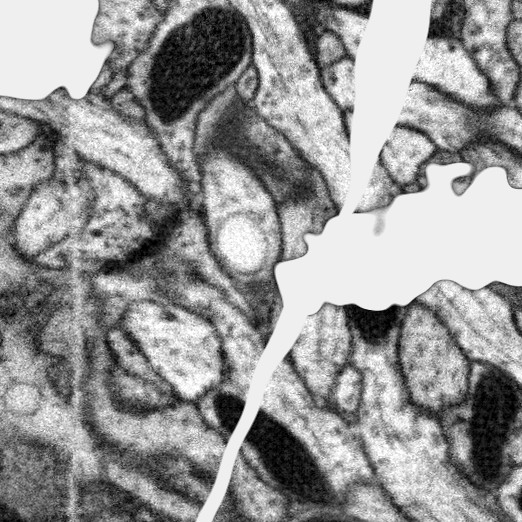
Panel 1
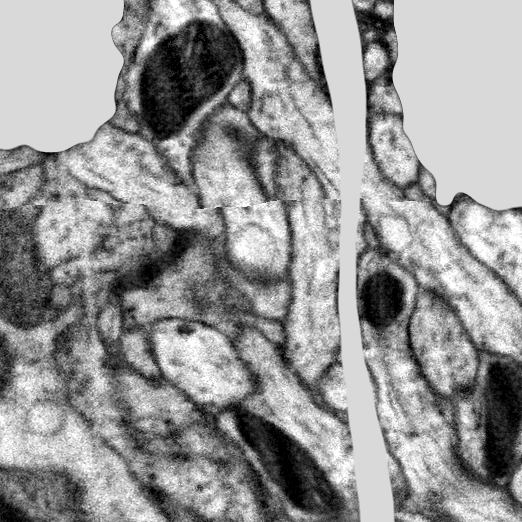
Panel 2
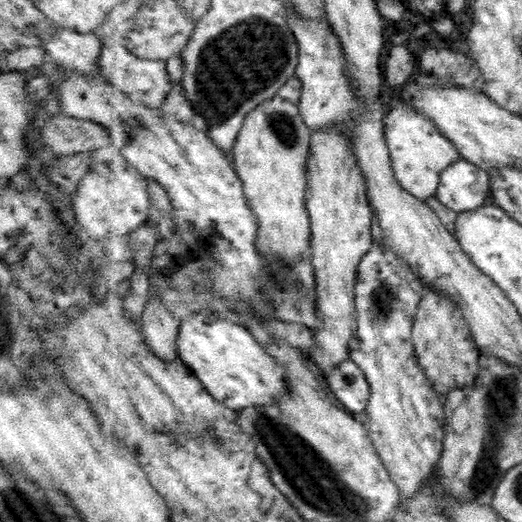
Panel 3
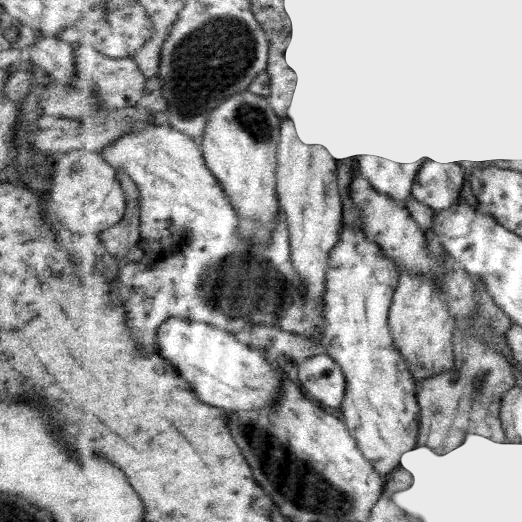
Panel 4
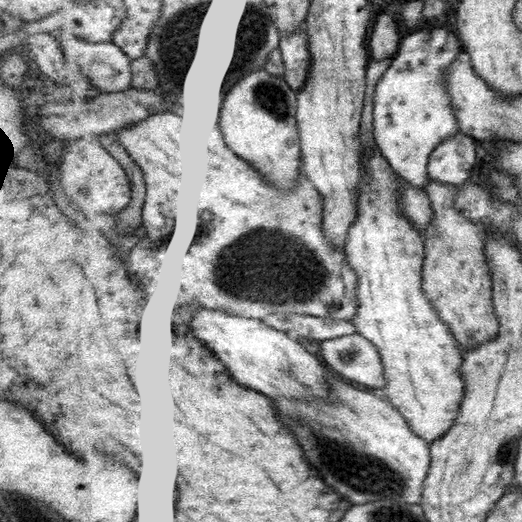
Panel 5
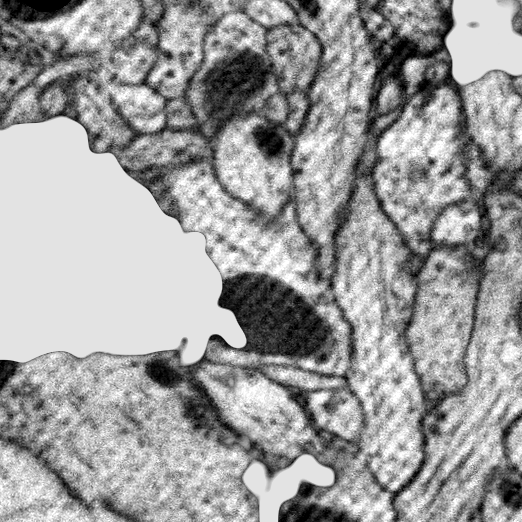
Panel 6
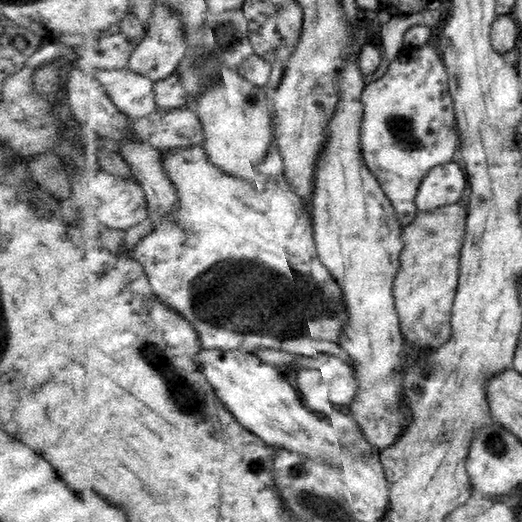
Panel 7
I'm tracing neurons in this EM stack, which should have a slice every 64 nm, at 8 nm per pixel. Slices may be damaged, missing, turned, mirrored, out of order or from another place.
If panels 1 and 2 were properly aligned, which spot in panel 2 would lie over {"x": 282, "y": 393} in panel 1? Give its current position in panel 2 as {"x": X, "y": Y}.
{"x": 280, "y": 396}

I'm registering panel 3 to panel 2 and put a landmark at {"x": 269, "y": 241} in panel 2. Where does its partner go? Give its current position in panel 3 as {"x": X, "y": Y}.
{"x": 290, "y": 239}

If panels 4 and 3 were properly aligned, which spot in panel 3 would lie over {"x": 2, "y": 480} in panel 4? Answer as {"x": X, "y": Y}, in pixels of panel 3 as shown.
{"x": 24, "y": 478}

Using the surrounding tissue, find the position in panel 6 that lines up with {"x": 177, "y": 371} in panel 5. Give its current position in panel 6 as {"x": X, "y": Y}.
{"x": 158, "y": 412}

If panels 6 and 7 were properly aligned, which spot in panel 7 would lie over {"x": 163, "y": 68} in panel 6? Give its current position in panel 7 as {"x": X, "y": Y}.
{"x": 148, "y": 50}

